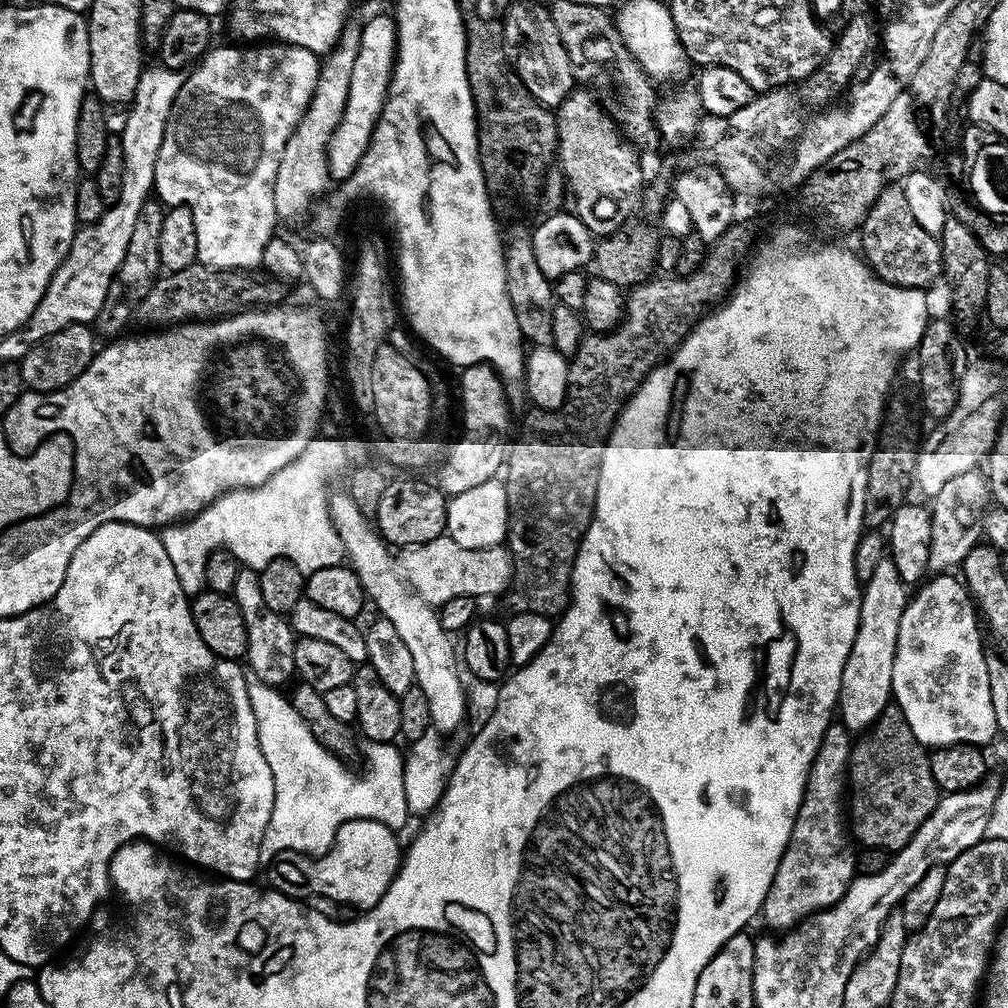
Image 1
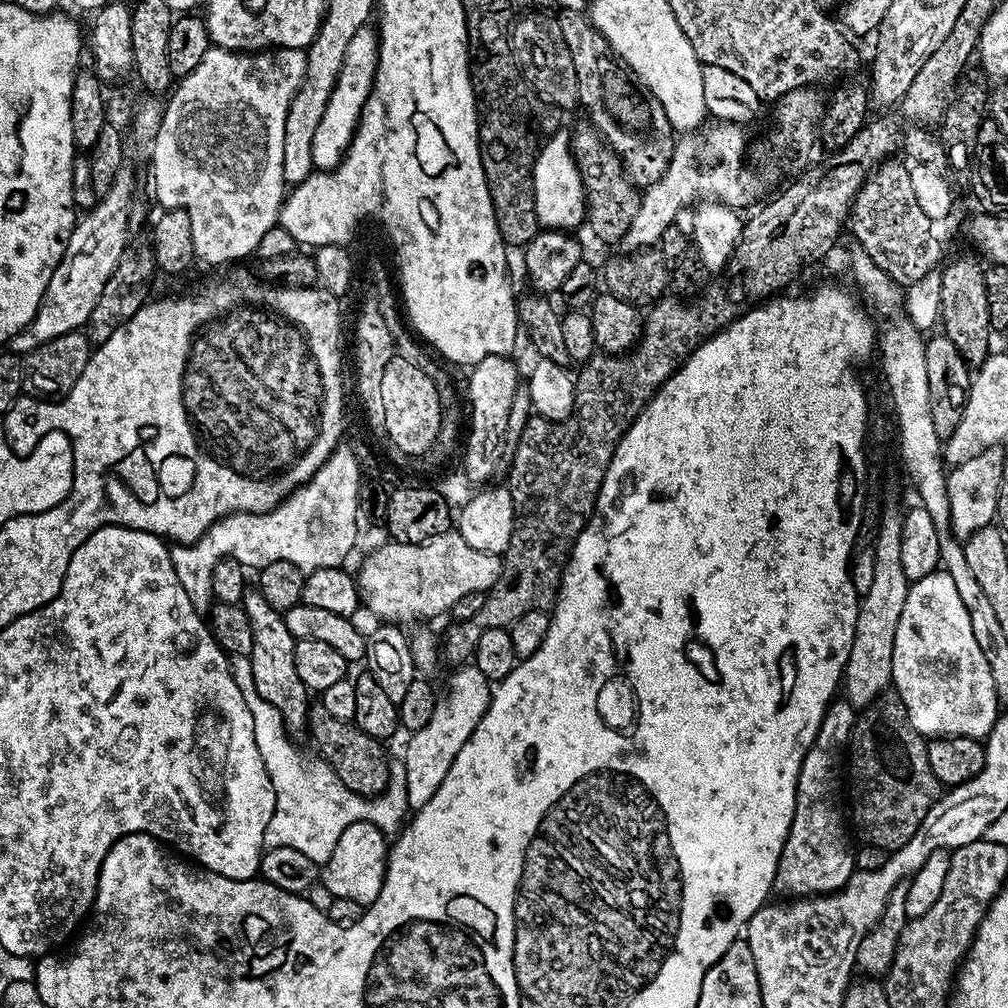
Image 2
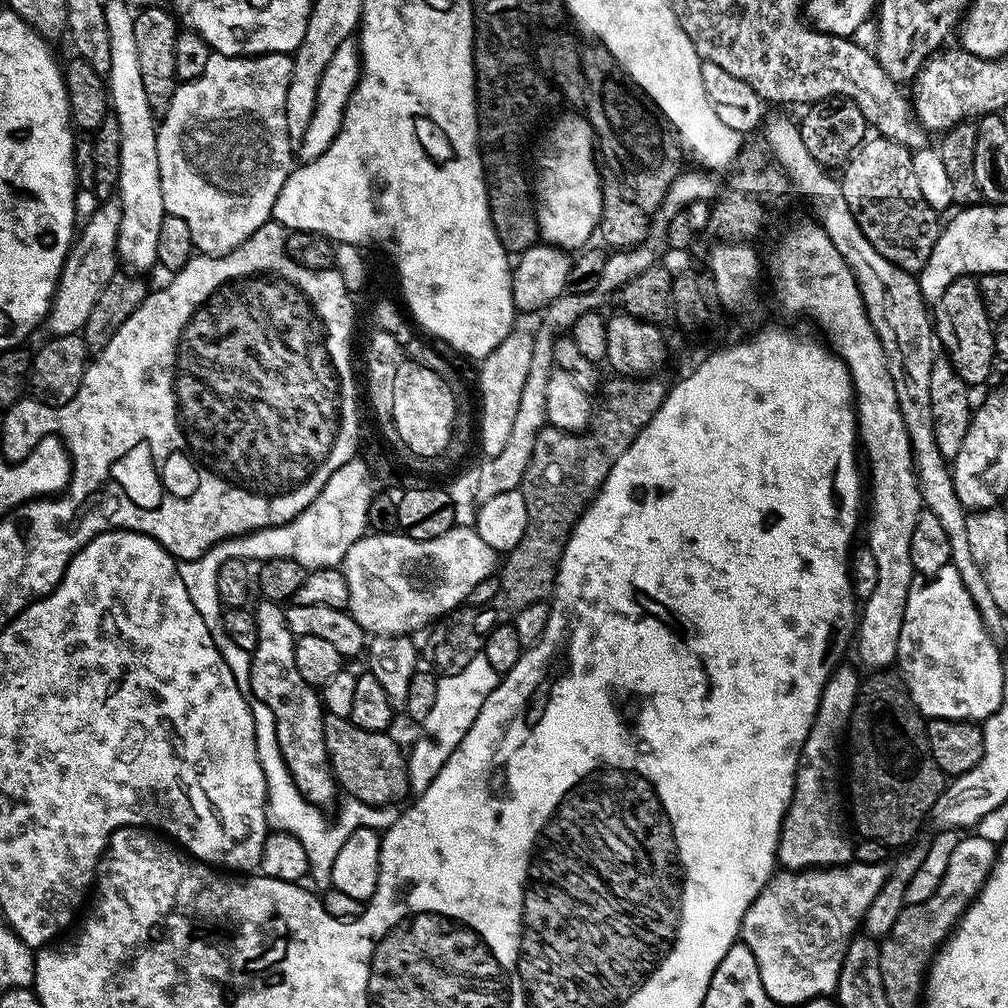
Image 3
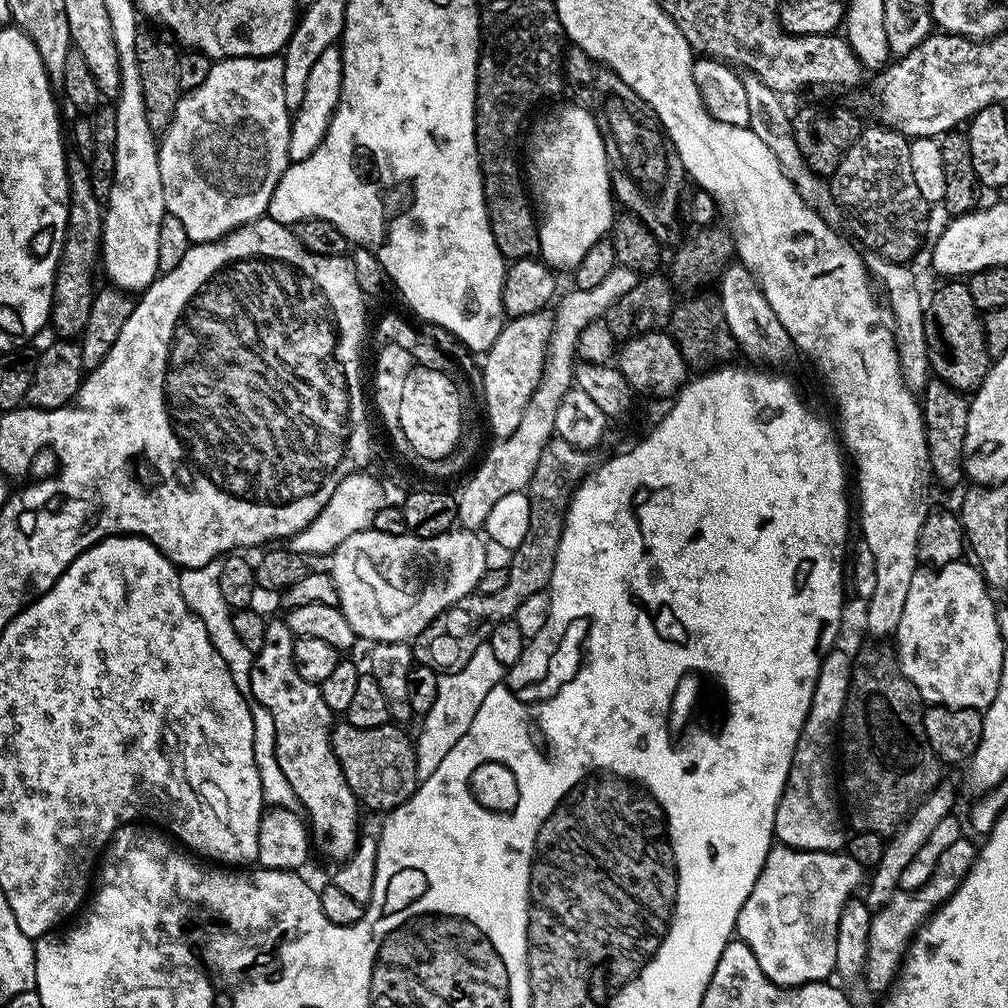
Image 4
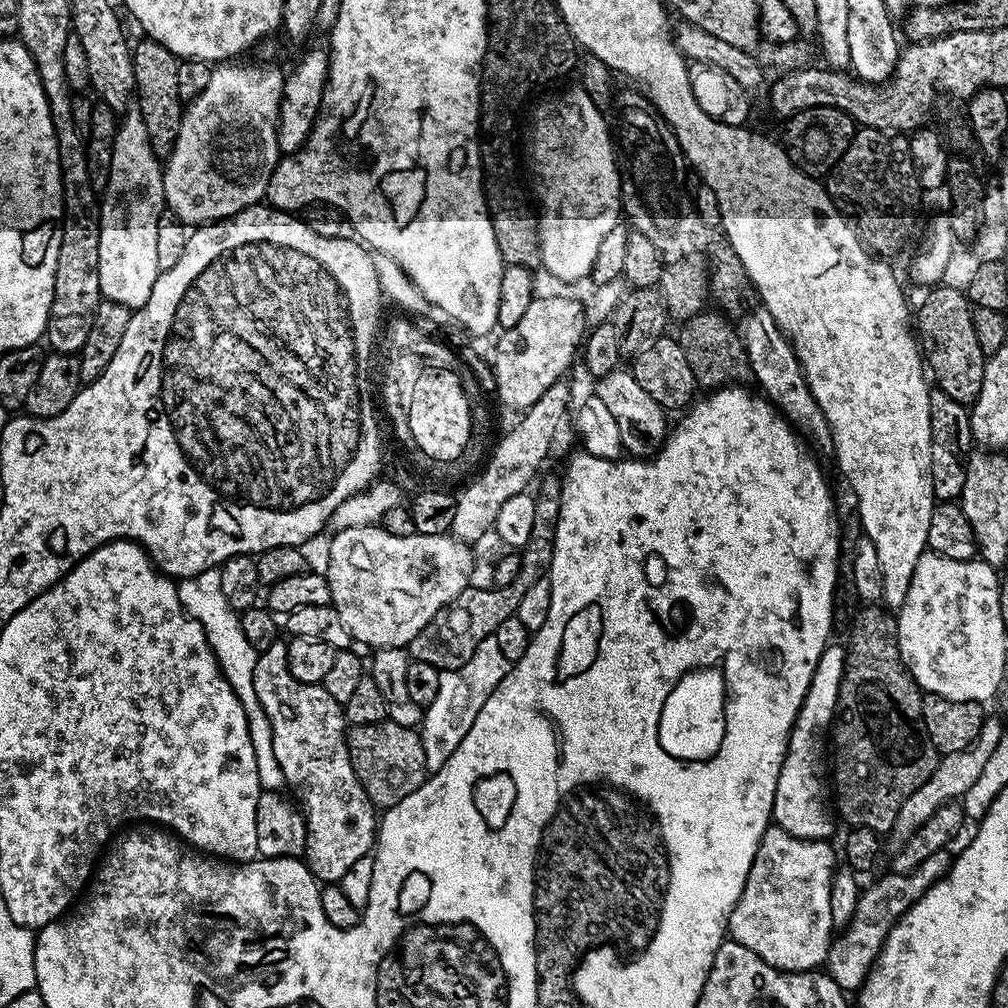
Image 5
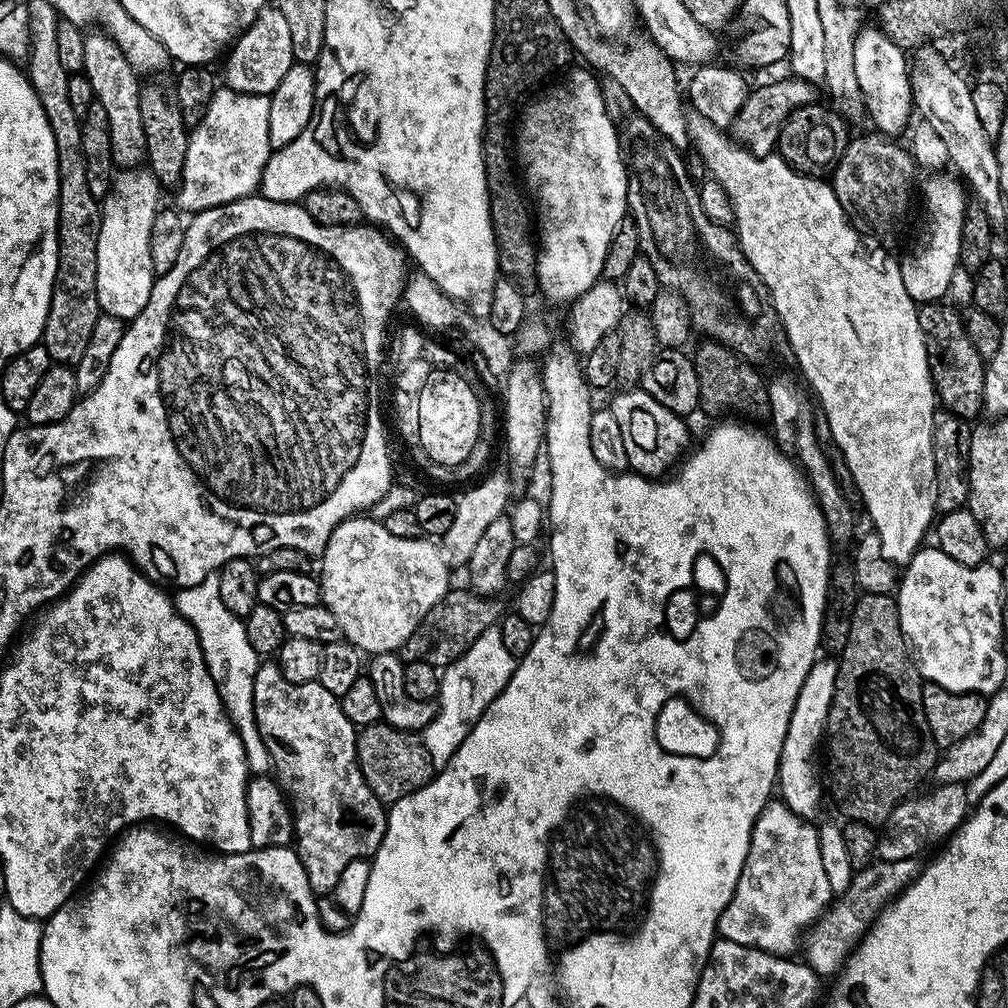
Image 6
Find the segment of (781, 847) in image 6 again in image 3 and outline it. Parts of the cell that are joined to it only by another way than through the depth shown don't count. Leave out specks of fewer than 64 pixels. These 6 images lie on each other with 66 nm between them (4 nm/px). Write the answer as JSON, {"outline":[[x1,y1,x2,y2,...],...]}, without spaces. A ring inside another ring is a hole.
{"outline":[[849,862,838,868,780,870,771,876,768,884,758,894,758,898,754,898,750,910,746,910,739,939,748,947,750,954,754,954,762,986,777,1006,802,1006,807,1000,828,998,835,993,848,944,852,937,857,935,866,910,870,910,874,894,882,890,882,882,886,882,889,871,887,863]]}

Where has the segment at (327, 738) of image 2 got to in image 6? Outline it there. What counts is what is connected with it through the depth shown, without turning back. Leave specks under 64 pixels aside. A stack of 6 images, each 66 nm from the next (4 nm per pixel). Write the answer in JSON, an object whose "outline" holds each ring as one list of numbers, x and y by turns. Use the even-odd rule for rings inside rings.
{"outline":[[383,722,363,725,356,738,356,761,360,763,366,782,372,792,382,802,401,800,402,772,412,772,420,782,432,778,434,769,432,759,426,750,423,739,415,732,403,732,401,728,392,728]]}

